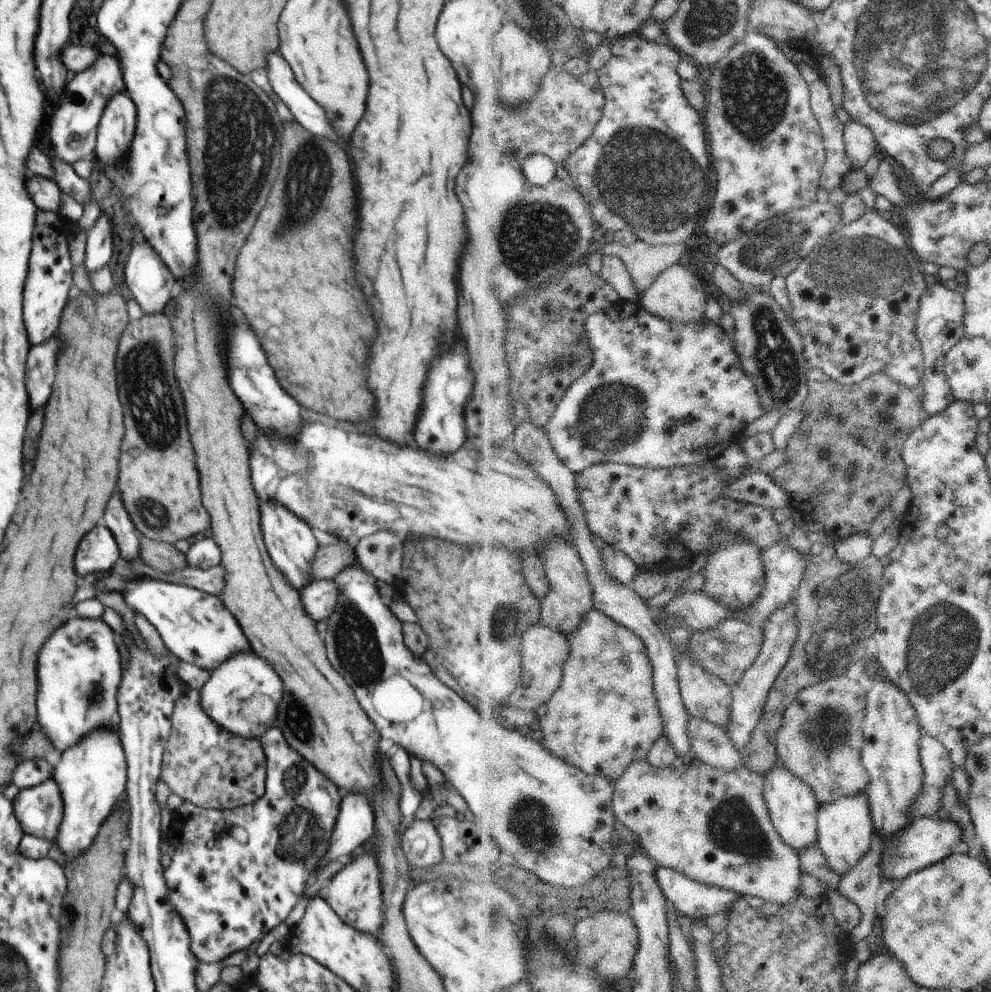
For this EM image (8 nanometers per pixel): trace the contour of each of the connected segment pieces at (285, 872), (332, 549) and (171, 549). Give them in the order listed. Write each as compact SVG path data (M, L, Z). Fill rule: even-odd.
M270 727L260 738L266 759L267 779L265 793L254 804L237 809L205 809L188 801L183 802L180 810L172 812L167 842L174 846L174 854L170 866L163 871L165 883L169 890L169 899L183 918L190 935L190 948L202 963L222 962L226 957L240 950L248 949L255 940L260 940L273 928L285 922L294 906L304 897L307 884L316 876L316 871L325 858L330 839L338 816L340 794L338 788L328 782L324 774L320 774L310 762L292 750L279 728ZM257 826L274 828L276 844L268 846L268 850L246 850L246 860L260 860L260 864L236 866L242 860L240 852L222 854L220 842L228 838L230 830L235 828L248 831Z
M346 541L319 545L310 565L312 581L333 579L344 567L354 562L354 550Z
M139 534L139 546L141 549L140 560L150 568L168 572L188 567L185 554L178 551L174 544L152 540Z

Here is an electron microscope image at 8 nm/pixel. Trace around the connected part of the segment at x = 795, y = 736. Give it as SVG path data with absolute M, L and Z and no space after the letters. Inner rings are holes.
M846 675L838 676L808 686L796 698L794 705L787 711L783 730L779 735L779 757L798 778L818 790L818 798L823 806L835 804L850 796L860 796L871 787L872 776L863 762L864 748L867 743L865 731L868 709L868 694L862 684Z

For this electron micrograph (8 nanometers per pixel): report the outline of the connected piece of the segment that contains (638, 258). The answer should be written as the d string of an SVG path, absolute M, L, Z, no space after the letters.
M614 241L605 244L599 253L604 257L607 256L620 256L626 264L626 268L632 274L636 288L640 290L640 294L644 296L648 290L657 282L668 268L672 268L674 264L680 262L681 255L686 251L686 242L682 244L671 244L666 246L652 246L649 242L639 241L633 246L623 246L620 242Z

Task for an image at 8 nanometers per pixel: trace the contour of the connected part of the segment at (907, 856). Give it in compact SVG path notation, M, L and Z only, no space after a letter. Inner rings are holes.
M939 816L924 818L914 822L908 830L900 832L894 840L887 843L882 854L882 870L887 879L901 879L904 881L912 874L928 869L928 866L938 865L951 856L952 850L964 841L963 828L952 819L941 819Z

